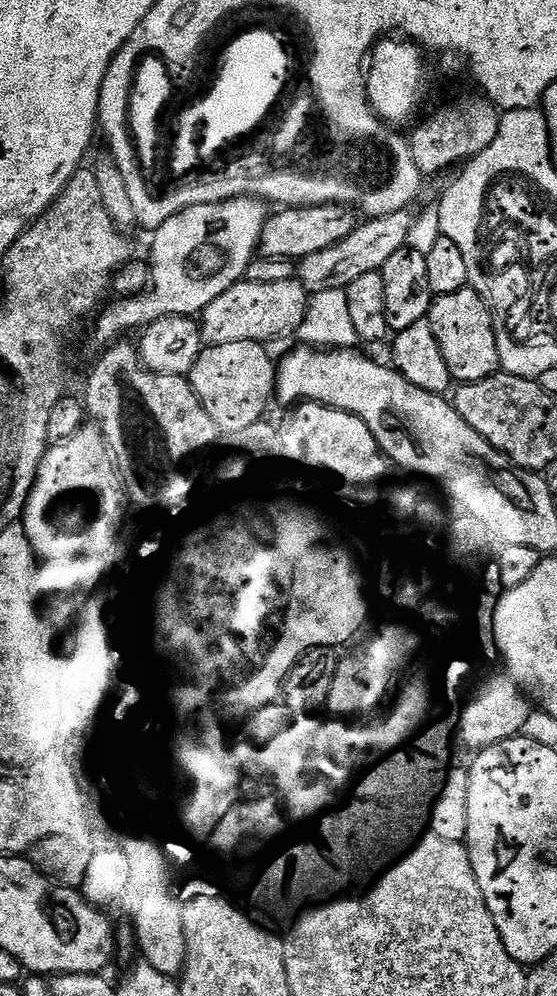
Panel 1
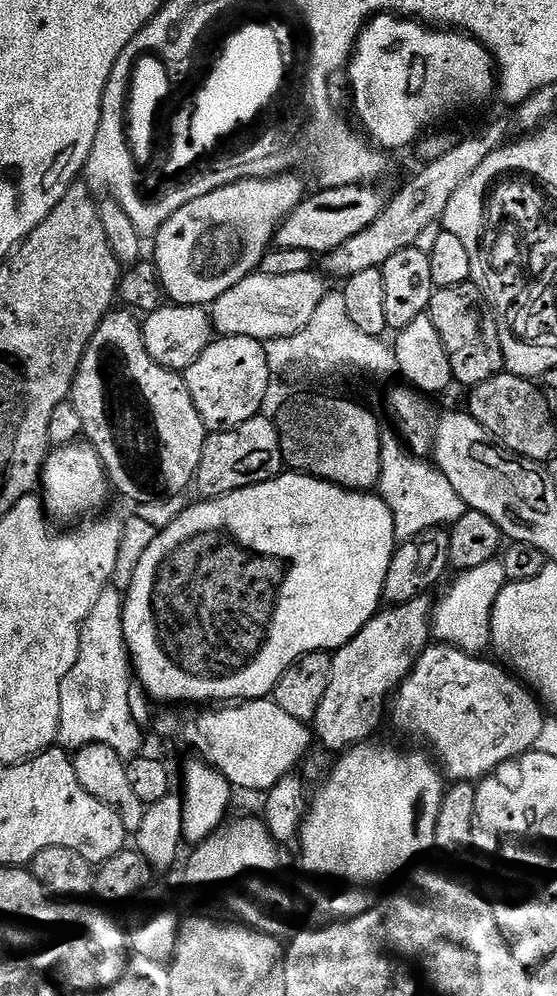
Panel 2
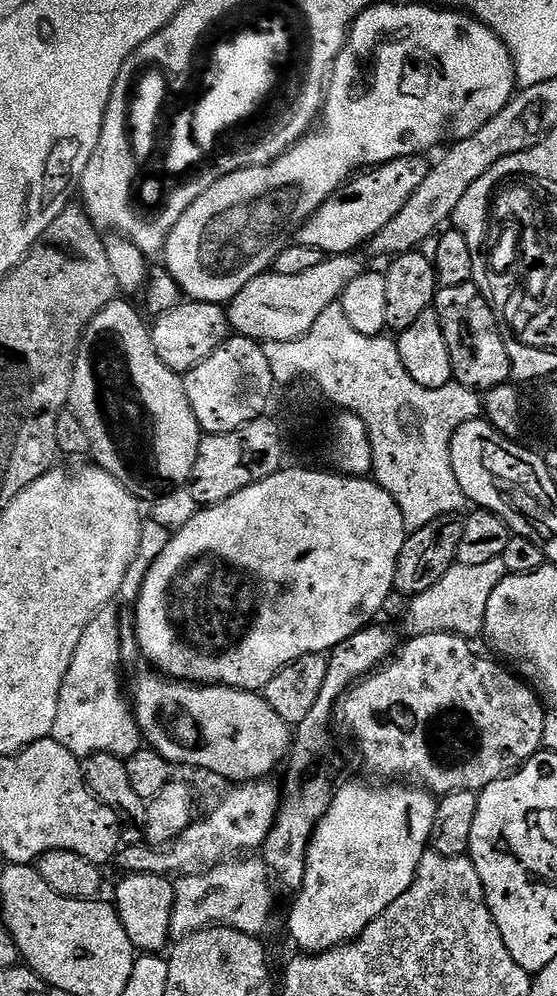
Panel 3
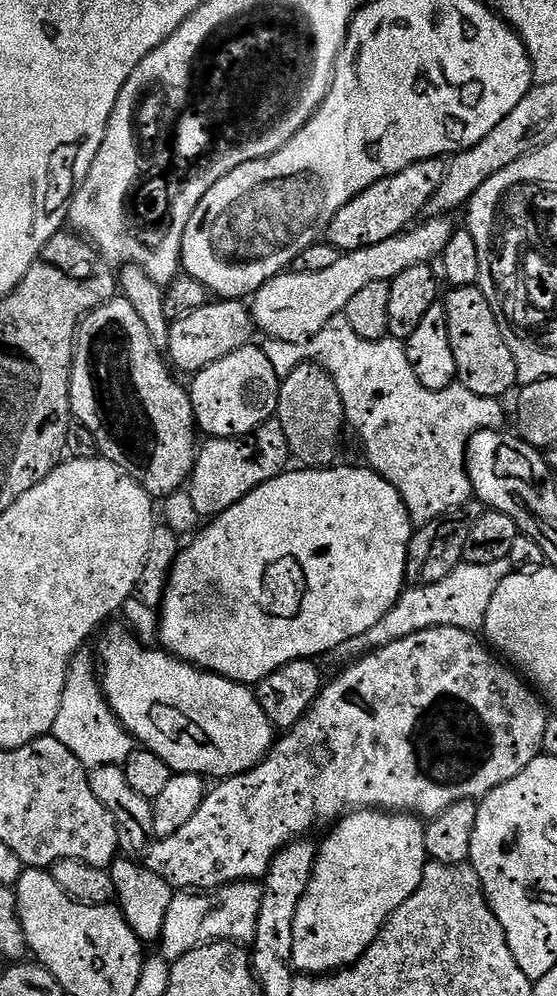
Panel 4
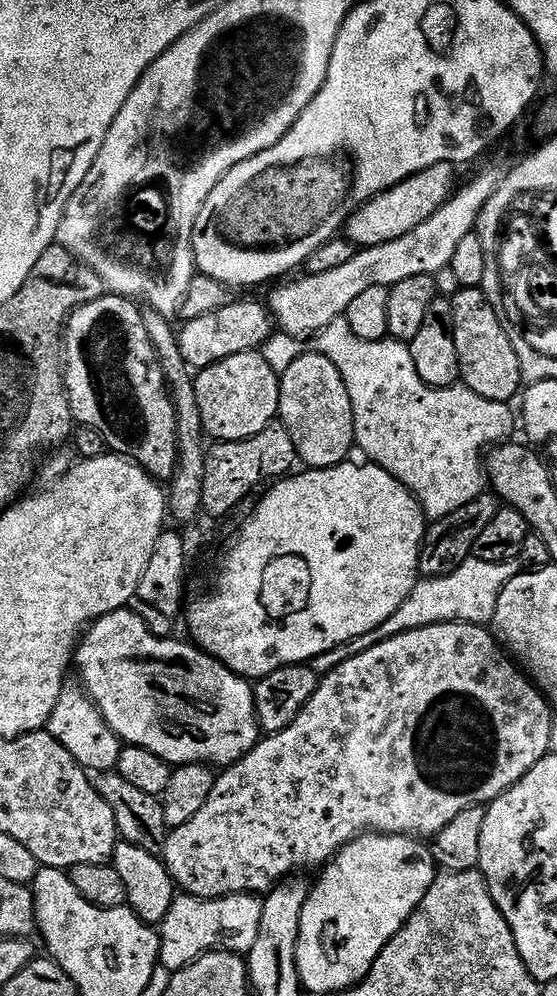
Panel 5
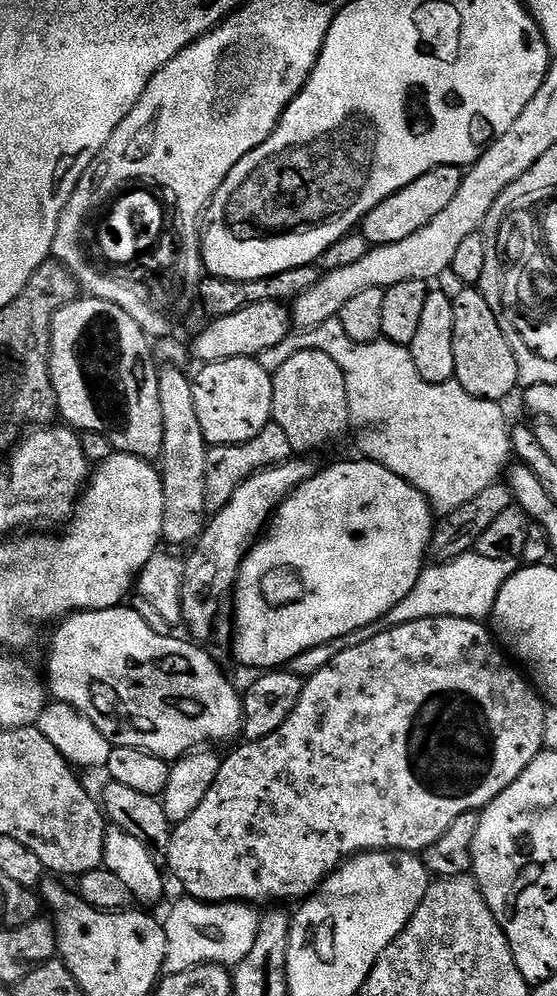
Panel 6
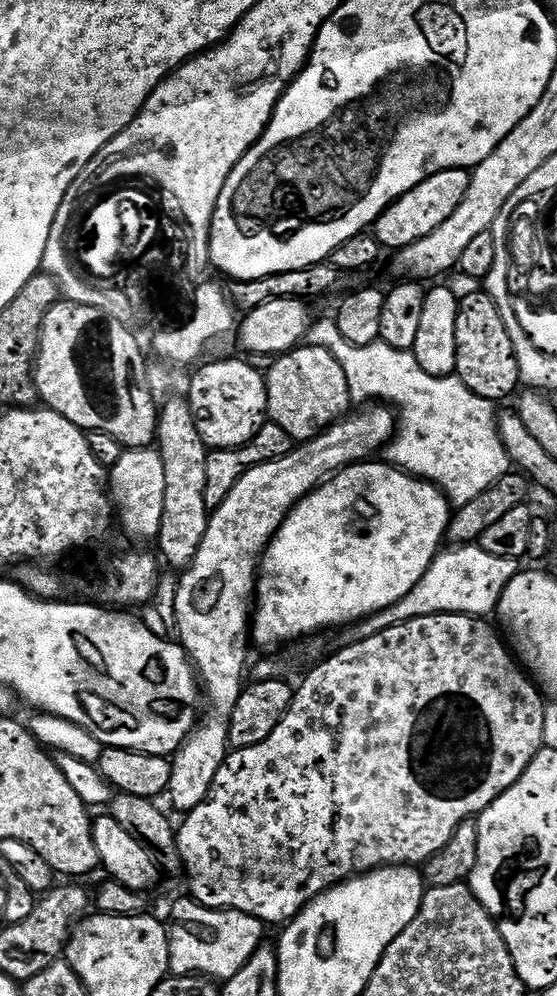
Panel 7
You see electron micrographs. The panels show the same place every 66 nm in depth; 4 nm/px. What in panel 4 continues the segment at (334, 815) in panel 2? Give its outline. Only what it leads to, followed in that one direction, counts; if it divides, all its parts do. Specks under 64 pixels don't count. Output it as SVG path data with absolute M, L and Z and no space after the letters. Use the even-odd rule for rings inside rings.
M352 810L332 830L332 837L316 852L308 889L302 902L298 902L298 914L294 916L292 966L300 974L336 974L351 969L367 954L368 947L379 938L394 913L425 883L424 871L430 865L424 845L425 825L415 815Z

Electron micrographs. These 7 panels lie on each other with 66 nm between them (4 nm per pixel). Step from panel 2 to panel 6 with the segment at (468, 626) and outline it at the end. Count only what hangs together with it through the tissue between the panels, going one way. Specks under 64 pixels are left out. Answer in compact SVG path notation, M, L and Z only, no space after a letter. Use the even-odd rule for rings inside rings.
M465 554L459 556L457 560L436 562L425 567L420 573L414 590L410 590L410 594L406 594L406 598L402 598L402 602L398 602L394 610L378 618L378 622L370 626L362 626L358 634L359 642L370 642L370 638L374 638L389 626L414 622L422 618L453 616L454 618L483 621L484 616L491 617L496 611L496 599L502 586L513 574L514 564L512 563L511 559L495 560L485 556Z

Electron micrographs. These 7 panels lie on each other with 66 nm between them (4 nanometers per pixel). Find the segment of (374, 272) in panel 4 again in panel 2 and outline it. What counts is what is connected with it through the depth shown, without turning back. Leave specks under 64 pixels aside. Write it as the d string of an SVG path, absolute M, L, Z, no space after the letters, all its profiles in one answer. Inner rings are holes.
M257 270L242 278L238 286L230 286L210 305L212 327L220 336L241 336L261 342L281 340L298 334L310 322L318 302L322 302L326 291L325 277L319 271L280 272L271 276L265 270Z

